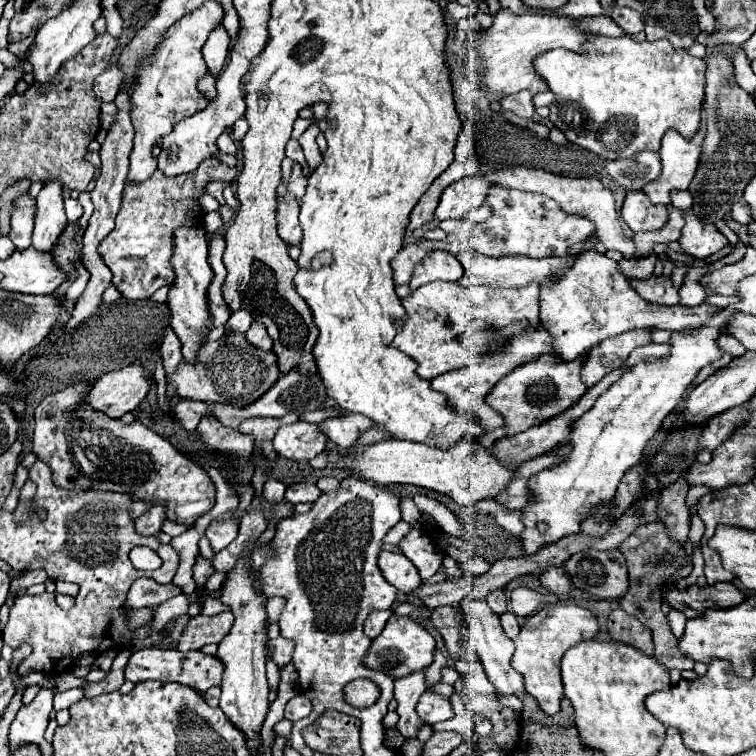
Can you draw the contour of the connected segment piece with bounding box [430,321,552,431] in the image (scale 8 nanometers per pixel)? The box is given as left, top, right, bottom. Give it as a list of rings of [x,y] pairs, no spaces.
[[[540,321],[536,325],[536,329],[528,329],[528,335],[522,337],[512,337],[512,341],[508,341],[508,345],[504,345],[504,349],[496,349],[492,353],[484,353],[482,357],[478,357],[474,361],[474,365],[466,365],[464,369],[456,369],[456,371],[448,371],[436,379],[432,379],[432,389],[446,393],[448,401],[462,413],[470,413],[476,415],[476,419],[480,421],[480,425],[488,431],[502,427],[504,425],[504,417],[498,415],[490,405],[486,405],[484,397],[488,395],[488,391],[492,391],[492,387],[510,373],[510,369],[516,369],[528,361],[534,361],[546,353],[552,351],[552,337],[546,331],[544,323]]]

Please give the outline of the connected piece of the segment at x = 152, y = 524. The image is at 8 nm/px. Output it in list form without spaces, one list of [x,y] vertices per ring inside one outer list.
[[[154,505],[142,517],[138,517],[134,521],[136,533],[140,533],[140,535],[156,535],[162,529],[162,521],[164,519],[166,519],[164,507],[162,505]]]

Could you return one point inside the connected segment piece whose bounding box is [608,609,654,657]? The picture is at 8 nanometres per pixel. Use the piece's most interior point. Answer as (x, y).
(623, 627)

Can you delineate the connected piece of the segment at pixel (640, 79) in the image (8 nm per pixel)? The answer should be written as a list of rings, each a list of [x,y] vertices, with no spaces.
[[[592,35],[586,53],[552,49],[536,59],[536,71],[554,93],[550,121],[574,145],[610,161],[634,159],[640,151],[658,151],[668,129],[694,137],[702,123],[704,59],[672,49],[666,39],[638,43],[628,35],[612,39]]]

